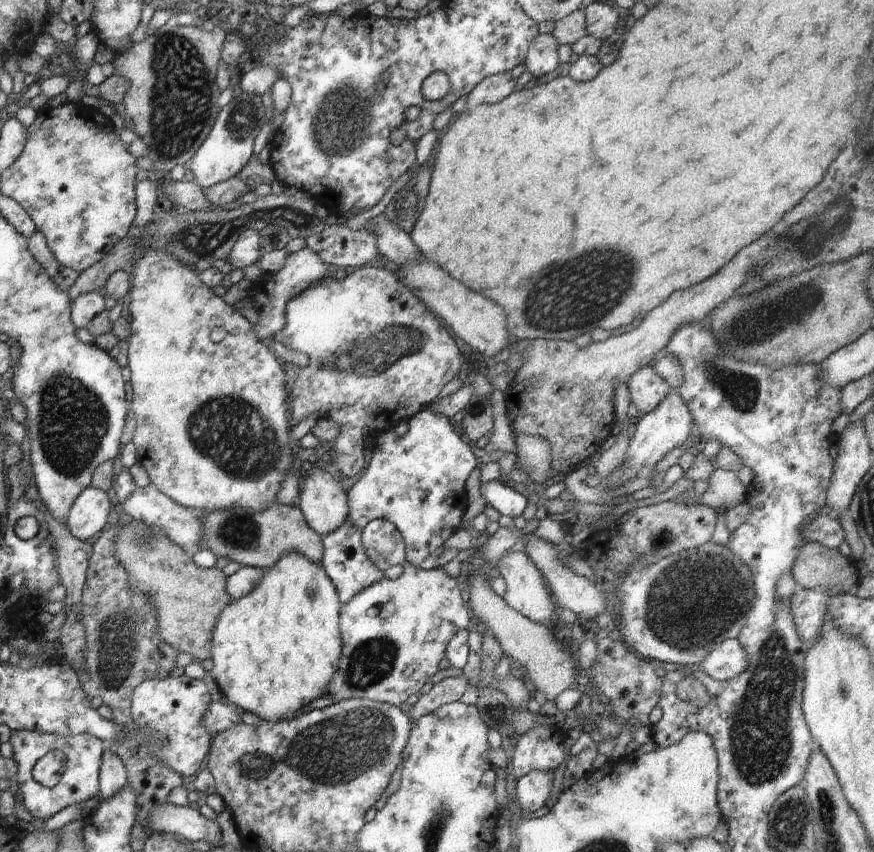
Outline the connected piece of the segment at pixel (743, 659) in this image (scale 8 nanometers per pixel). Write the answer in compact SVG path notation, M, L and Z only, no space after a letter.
M737 639L724 640L710 656L704 658L701 670L714 680L732 680L748 668L748 652Z

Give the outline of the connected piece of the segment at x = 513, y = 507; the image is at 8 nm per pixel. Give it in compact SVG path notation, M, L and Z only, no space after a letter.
M498 479L482 483L481 496L486 504L511 519L522 516L528 506L527 495L522 491L515 491Z

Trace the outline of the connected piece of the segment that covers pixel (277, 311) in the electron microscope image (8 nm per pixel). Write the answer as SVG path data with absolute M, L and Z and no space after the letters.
M308 247L301 249L295 253L290 253L286 258L286 264L282 270L278 270L276 274L263 272L260 278L254 283L249 291L250 301L253 303L253 308L257 311L258 322L253 326L256 336L260 341L264 338L269 338L277 332L282 332L282 328L286 326L286 304L298 296L300 292L312 288L314 284L324 282L326 278L334 276L330 265L324 264L320 260L320 256L316 256Z

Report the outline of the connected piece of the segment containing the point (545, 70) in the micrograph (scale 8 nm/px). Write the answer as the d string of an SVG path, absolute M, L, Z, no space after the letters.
M539 33L526 51L525 69L534 77L550 74L560 65L558 48L560 44L554 35Z

